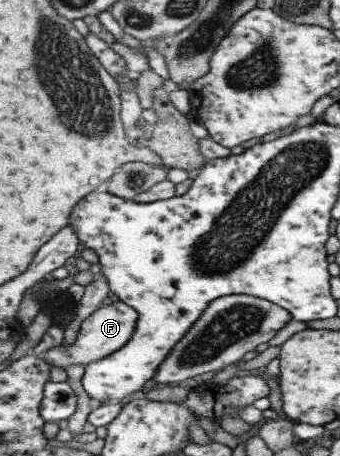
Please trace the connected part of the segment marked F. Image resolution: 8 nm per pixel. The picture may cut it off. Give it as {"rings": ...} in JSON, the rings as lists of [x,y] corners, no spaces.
{"rings":[[[121,300],[105,305],[81,323],[74,342],[70,345],[61,343],[59,346],[45,351],[42,356],[53,367],[66,369],[71,365],[83,365],[86,368],[96,360],[103,360],[103,357],[124,348],[136,331],[139,317],[137,308],[133,308]]]}

